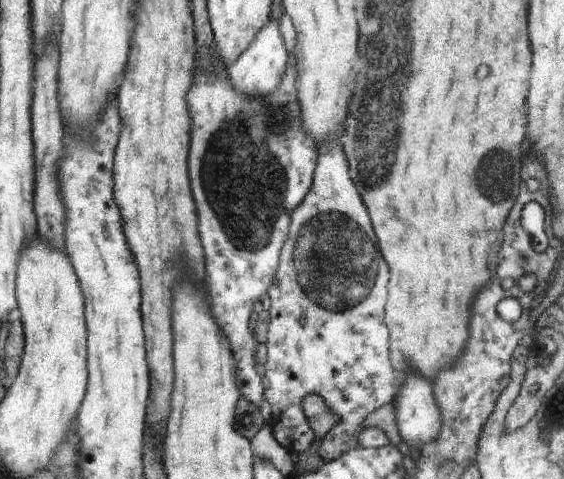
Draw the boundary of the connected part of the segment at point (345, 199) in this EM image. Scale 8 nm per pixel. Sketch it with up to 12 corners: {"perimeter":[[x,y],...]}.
{"perimeter":[[324,141],[266,291],[273,435],[394,402],[390,279],[341,142]]}

